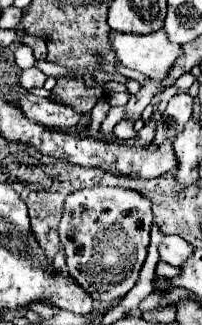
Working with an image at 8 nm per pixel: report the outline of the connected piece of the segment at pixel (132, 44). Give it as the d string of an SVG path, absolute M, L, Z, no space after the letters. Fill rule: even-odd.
M111 30L109 40L117 60L147 78L165 78L169 66L173 66L175 58L181 56L181 46L169 42L165 30L149 34Z

